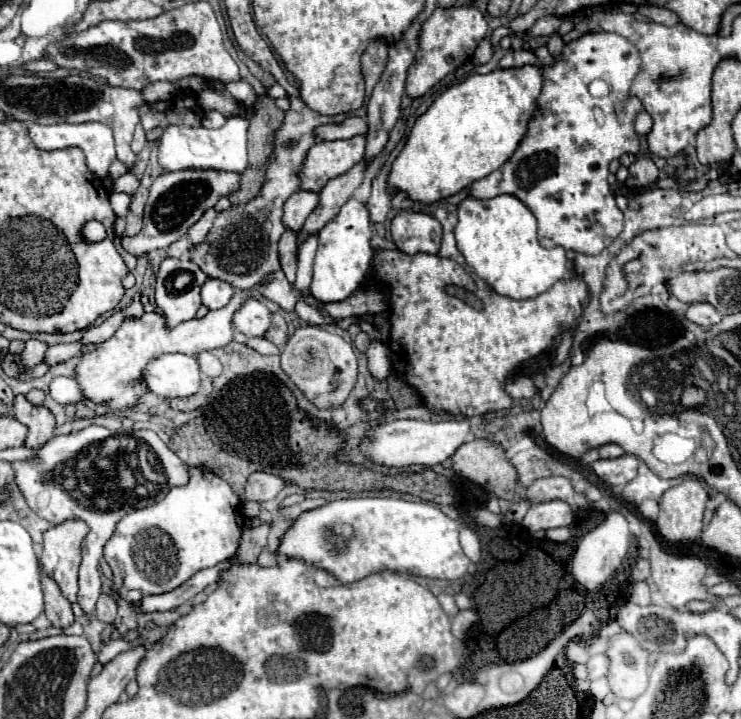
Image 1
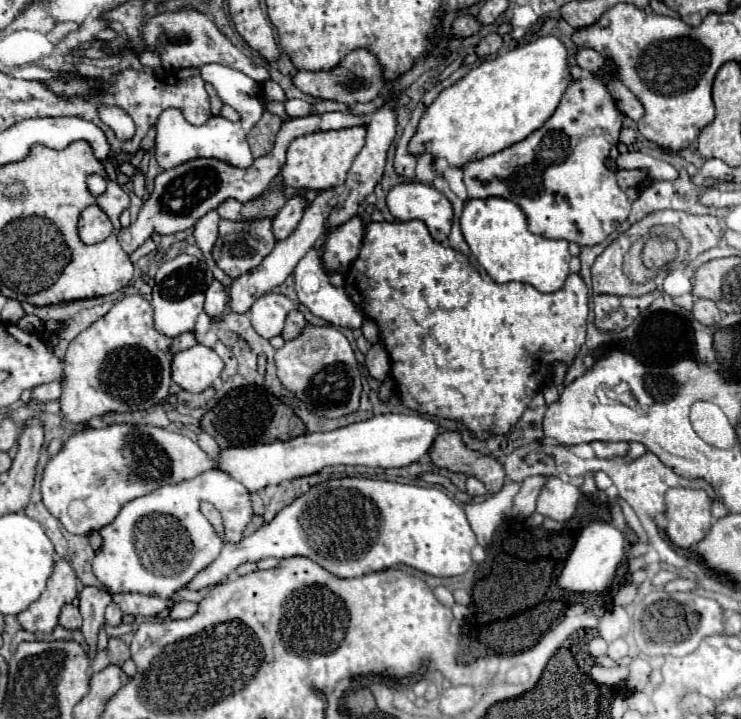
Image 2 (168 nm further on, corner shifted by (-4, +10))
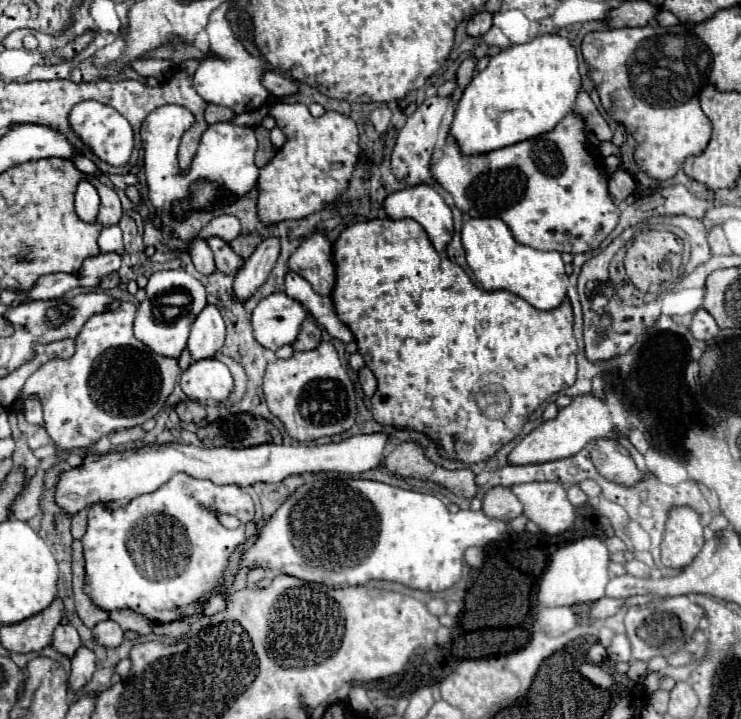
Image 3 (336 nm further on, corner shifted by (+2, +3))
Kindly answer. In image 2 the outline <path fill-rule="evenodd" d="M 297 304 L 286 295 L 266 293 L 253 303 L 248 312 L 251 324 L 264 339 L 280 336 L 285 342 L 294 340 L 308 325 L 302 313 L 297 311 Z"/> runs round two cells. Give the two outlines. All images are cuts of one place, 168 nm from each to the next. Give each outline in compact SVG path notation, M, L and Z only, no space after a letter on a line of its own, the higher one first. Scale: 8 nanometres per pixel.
M269 292L259 297L253 303L250 311L250 321L255 331L264 339L280 336L286 324L289 313L295 312L298 302L292 301L286 295Z
M295 310L295 312L289 313L286 318L286 324L280 337L283 337L285 342L294 340L301 335L307 325L308 323L302 313Z

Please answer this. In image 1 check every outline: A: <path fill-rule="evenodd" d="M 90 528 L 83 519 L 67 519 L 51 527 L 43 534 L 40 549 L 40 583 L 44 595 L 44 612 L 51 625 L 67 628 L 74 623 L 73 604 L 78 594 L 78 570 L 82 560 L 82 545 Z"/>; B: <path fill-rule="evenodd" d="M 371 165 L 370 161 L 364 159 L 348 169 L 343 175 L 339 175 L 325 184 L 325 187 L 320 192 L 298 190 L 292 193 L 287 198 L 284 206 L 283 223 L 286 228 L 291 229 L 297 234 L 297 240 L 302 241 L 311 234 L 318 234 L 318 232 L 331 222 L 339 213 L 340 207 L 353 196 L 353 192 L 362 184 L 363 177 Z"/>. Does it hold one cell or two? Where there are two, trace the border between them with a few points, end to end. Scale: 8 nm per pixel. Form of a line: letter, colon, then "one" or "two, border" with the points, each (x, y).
A: two, border (40, 568), (56, 582), (60, 592), (72, 605)
B: two, border (320, 192), (318, 203), (306, 217), (297, 233)

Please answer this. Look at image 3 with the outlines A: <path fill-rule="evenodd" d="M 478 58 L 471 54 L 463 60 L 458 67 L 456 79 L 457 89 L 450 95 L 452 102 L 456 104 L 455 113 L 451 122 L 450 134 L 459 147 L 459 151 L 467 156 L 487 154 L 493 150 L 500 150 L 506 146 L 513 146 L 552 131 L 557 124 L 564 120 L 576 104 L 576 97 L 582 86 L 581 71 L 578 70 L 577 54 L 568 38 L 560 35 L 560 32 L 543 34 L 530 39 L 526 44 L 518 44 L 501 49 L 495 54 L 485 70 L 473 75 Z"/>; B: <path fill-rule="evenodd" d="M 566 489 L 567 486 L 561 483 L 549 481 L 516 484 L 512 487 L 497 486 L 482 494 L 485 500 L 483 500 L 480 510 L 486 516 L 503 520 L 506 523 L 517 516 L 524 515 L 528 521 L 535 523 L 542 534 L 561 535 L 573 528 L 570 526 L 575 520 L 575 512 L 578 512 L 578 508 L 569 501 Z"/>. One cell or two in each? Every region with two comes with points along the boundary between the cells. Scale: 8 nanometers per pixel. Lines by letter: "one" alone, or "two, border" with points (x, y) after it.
A: two, border (474, 76), (462, 90), (456, 103)
B: two, border (510, 487), (510, 491), (522, 505), (523, 514)

